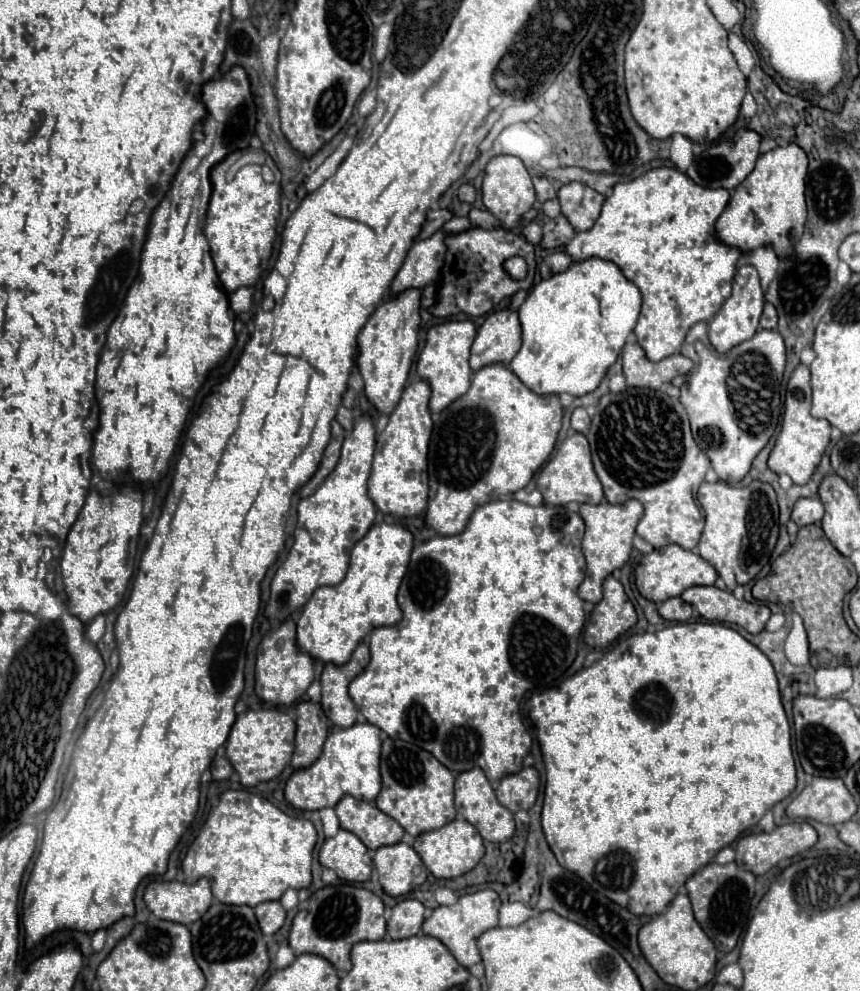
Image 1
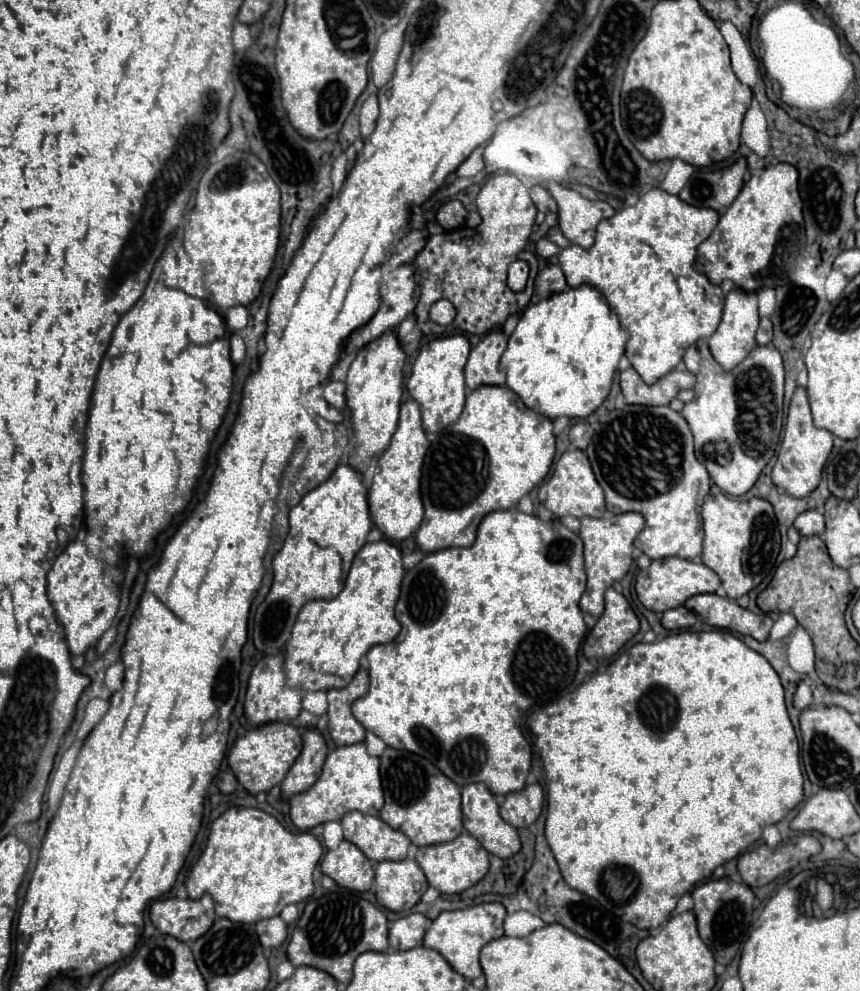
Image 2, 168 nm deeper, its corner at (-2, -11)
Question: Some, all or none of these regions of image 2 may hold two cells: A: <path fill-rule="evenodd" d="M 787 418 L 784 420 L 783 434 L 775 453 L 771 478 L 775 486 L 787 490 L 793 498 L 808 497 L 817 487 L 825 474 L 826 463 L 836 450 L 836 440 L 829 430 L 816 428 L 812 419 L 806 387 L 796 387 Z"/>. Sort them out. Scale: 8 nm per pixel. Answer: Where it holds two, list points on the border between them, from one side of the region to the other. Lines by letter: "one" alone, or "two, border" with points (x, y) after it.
A: one

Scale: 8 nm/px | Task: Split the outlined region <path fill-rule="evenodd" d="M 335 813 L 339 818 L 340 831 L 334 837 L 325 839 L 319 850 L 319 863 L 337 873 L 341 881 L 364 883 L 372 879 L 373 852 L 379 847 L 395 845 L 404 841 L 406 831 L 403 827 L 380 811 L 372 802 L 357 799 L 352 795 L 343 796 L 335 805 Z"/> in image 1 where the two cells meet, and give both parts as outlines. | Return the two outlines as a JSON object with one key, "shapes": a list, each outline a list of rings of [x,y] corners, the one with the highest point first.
{"shapes":[[[[345,795],[334,809],[340,828],[357,835],[372,853],[379,847],[402,842],[406,837],[403,827],[372,802]]],[[[340,828],[334,837],[325,839],[318,854],[320,865],[332,869],[341,881],[364,883],[373,877],[373,853],[351,831]]]]}

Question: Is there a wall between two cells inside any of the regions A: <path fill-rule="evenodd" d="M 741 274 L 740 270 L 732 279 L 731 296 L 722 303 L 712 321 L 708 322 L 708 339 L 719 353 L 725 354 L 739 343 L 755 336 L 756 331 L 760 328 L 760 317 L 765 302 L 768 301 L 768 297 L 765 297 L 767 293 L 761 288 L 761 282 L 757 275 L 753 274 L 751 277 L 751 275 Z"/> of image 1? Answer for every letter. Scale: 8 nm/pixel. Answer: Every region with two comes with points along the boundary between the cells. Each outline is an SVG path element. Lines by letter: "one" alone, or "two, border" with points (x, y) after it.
A: one

